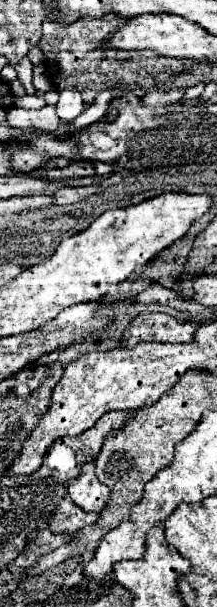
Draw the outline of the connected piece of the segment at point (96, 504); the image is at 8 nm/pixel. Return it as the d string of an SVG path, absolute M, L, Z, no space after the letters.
M93 463L83 465L83 471L79 473L79 477L75 477L75 481L69 481L67 487L69 487L67 495L83 511L97 511L97 513L101 513L101 509L107 505L109 495L111 495L111 489L107 485L99 483Z

